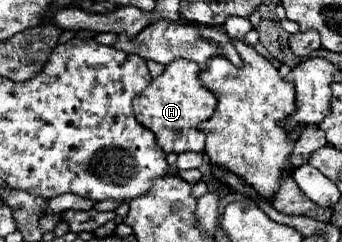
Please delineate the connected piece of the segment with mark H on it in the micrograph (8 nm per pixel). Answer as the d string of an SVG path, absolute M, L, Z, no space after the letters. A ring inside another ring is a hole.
M174 59L172 63L166 65L164 73L154 77L152 83L134 99L134 115L136 119L148 127L154 135L156 135L156 141L158 145L162 147L164 153L184 153L184 151L204 151L204 131L198 131L198 125L206 119L210 119L210 115L214 113L214 107L216 107L216 97L212 91L208 91L200 79L198 79L198 73L200 73L200 67L198 63L194 61L188 61L188 59Z

